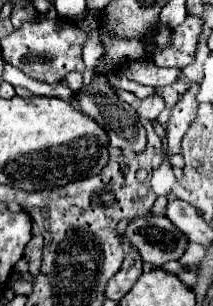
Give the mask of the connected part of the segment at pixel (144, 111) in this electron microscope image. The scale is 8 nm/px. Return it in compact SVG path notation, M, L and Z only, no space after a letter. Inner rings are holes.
M152 94L152 96L148 96L148 98L144 98L140 102L140 106L138 106L136 112L138 112L138 116L142 120L154 120L154 118L160 116L162 110L164 110L164 100L160 100L160 96Z

